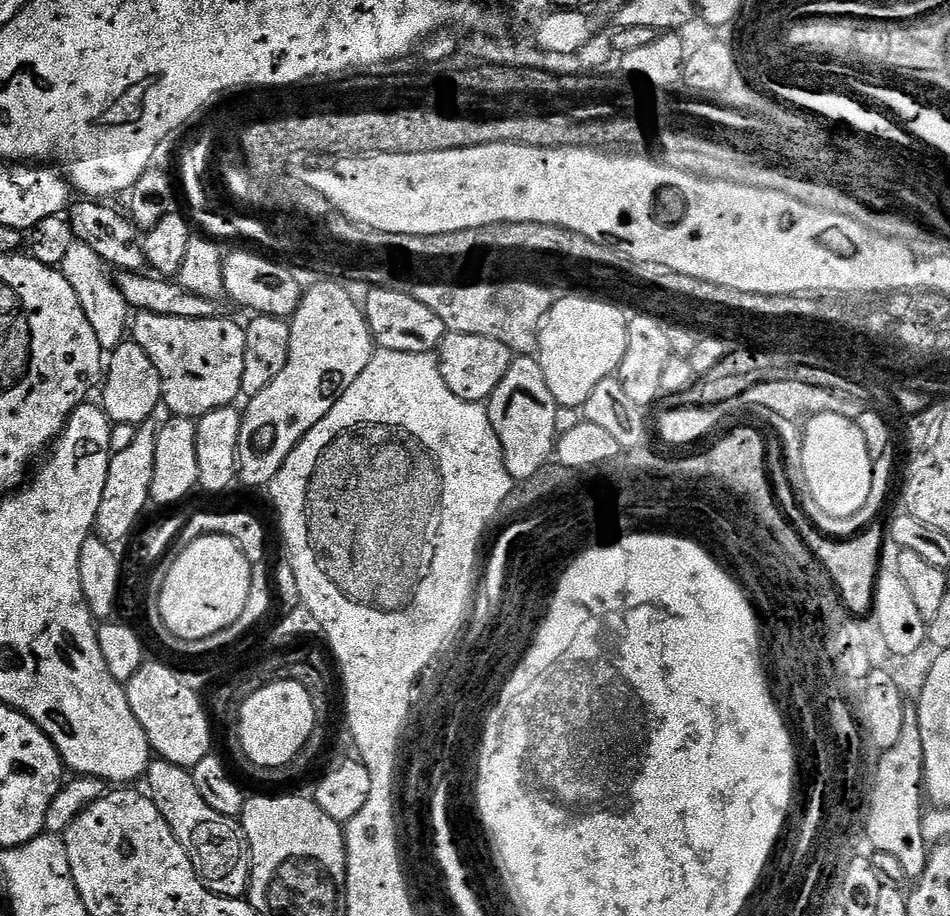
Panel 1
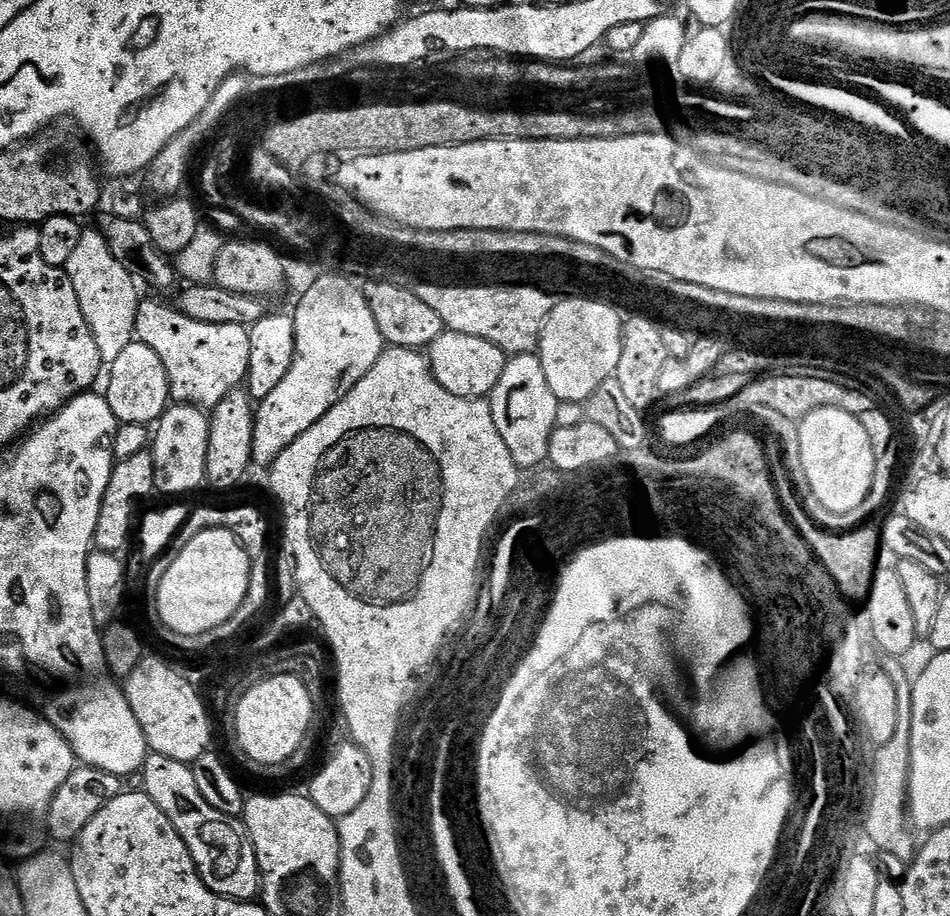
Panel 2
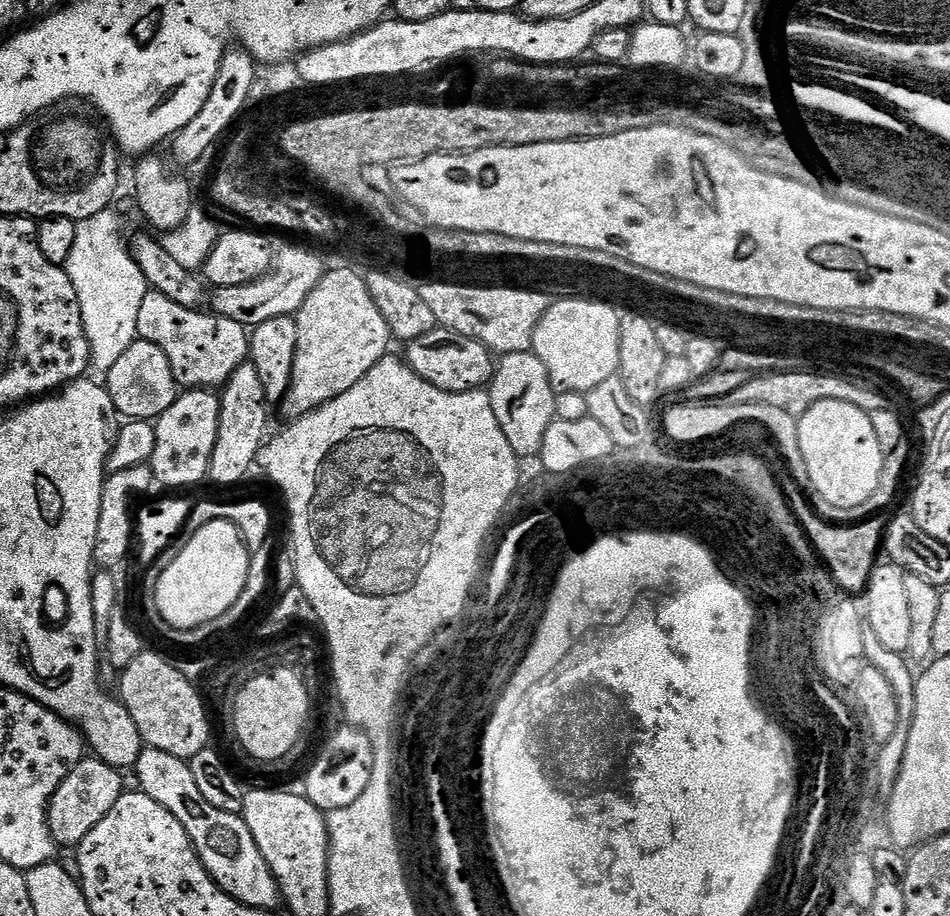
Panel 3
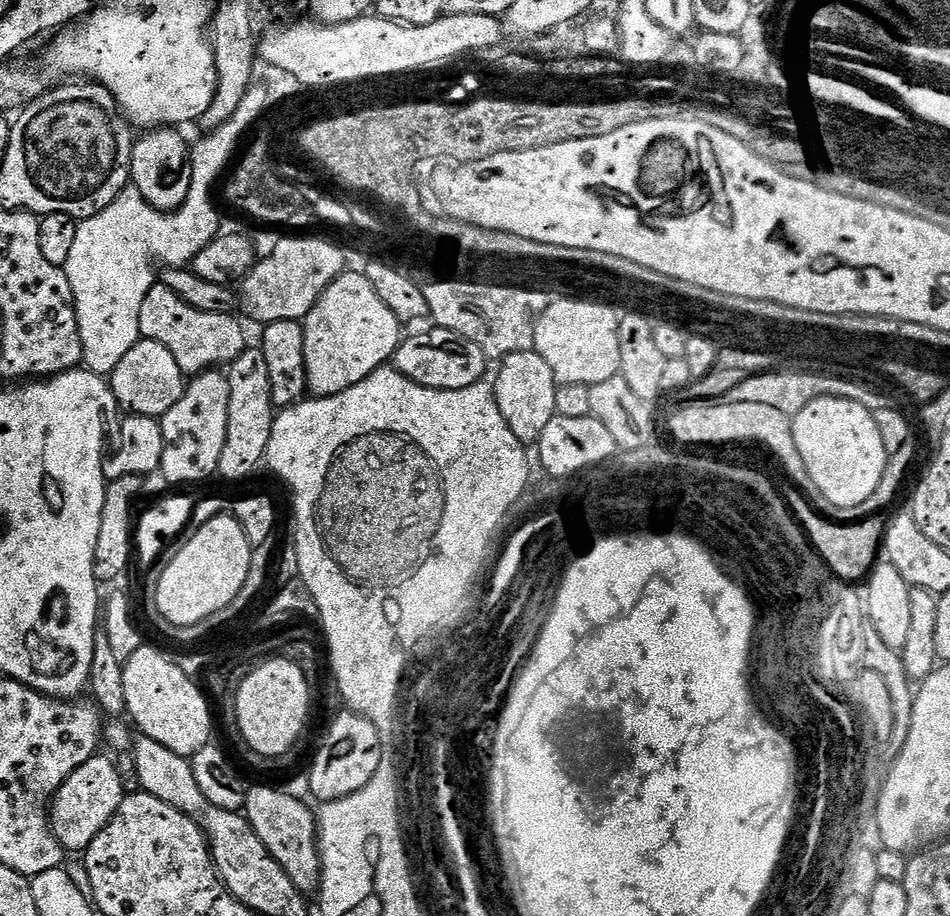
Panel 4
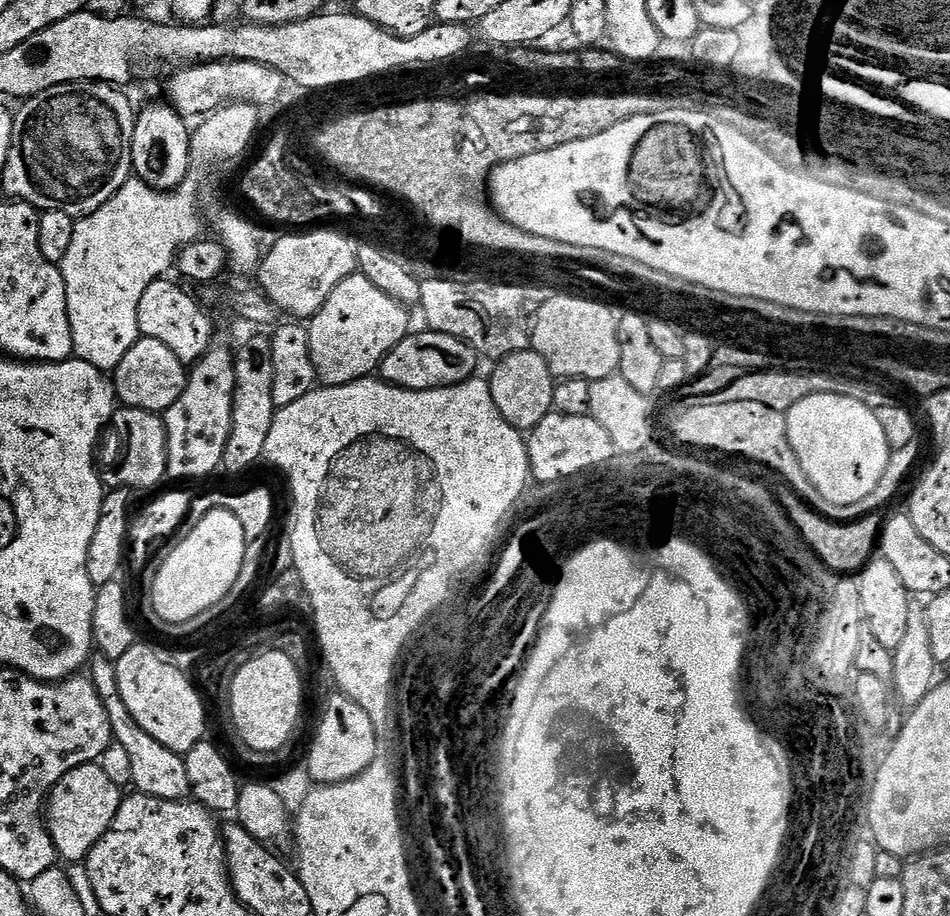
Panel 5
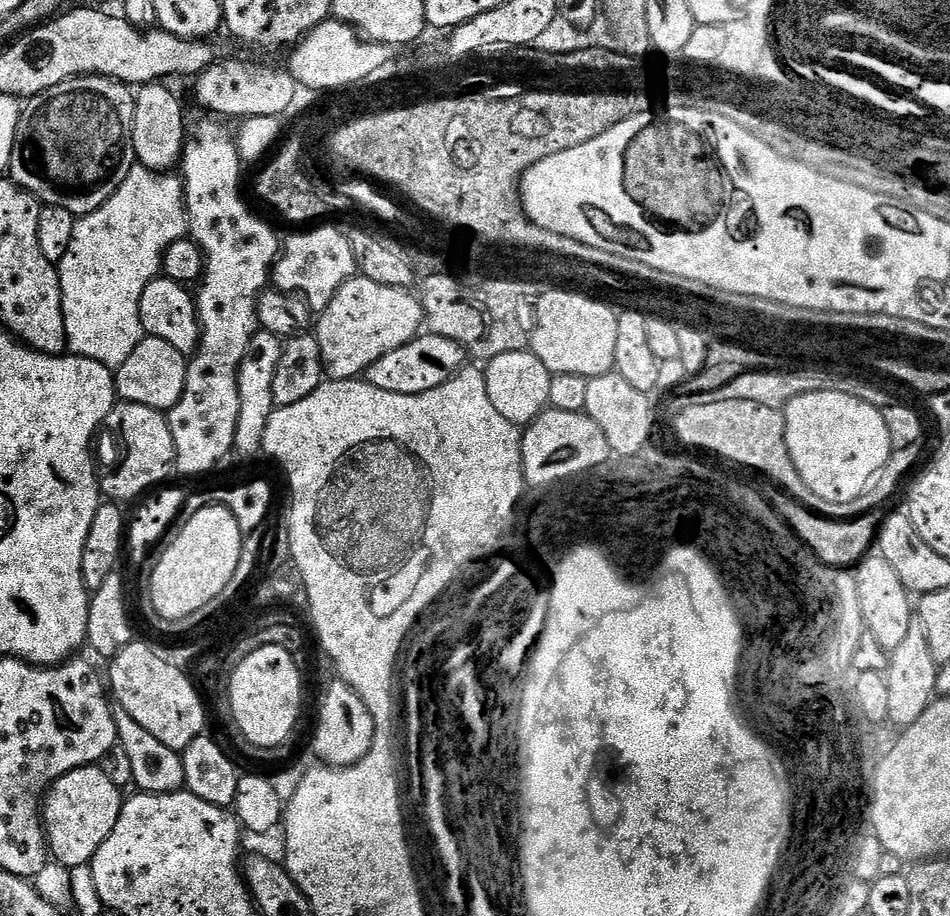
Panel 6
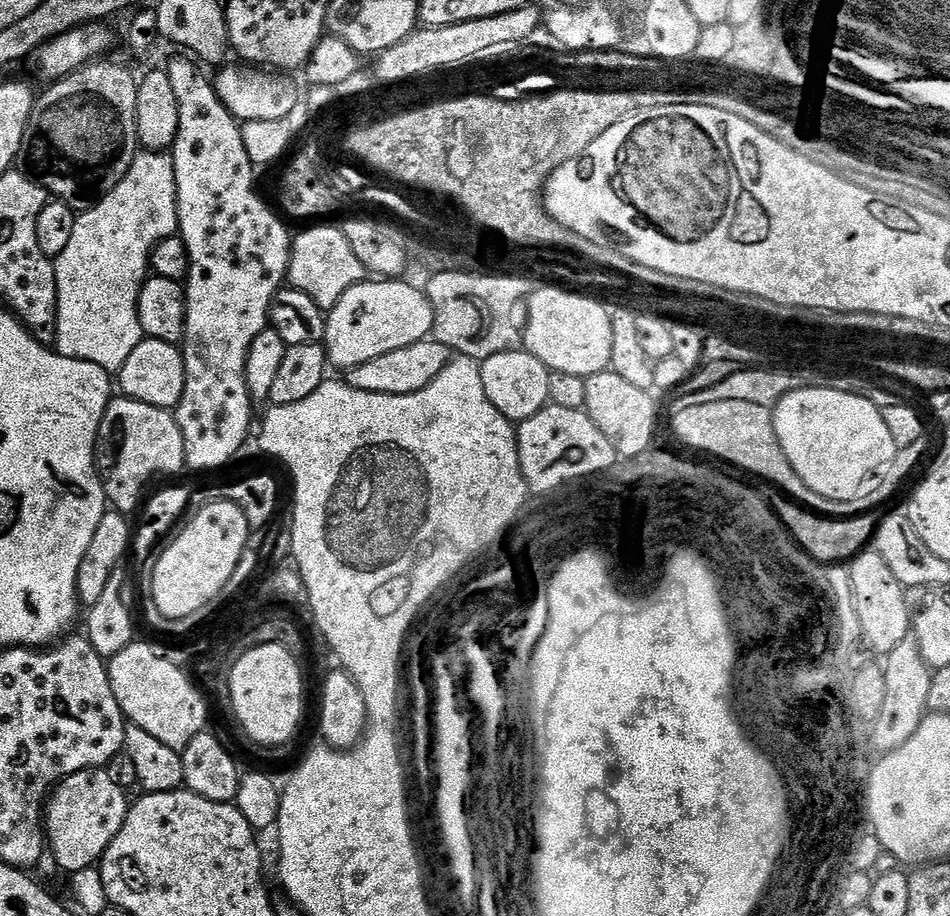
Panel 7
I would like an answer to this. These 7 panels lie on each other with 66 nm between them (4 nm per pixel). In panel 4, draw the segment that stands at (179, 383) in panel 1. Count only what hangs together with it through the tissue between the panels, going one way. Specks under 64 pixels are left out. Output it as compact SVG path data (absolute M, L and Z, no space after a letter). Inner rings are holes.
M157 282L152 285L146 298L142 298L142 306L135 313L134 320L140 323L139 335L145 340L162 342L162 346L174 354L174 362L178 362L185 377L191 378L201 372L227 366L244 352L244 328L234 317L227 312L206 314L202 310L194 310L194 306L182 302L174 290L170 290L163 282Z

